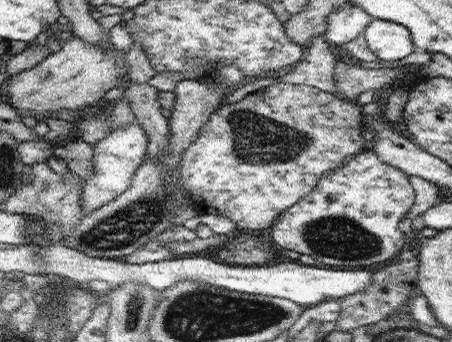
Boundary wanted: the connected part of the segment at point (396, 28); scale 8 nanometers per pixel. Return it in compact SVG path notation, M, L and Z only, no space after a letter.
M373 18L363 34L368 47L379 59L399 61L417 51L409 30L396 22Z

